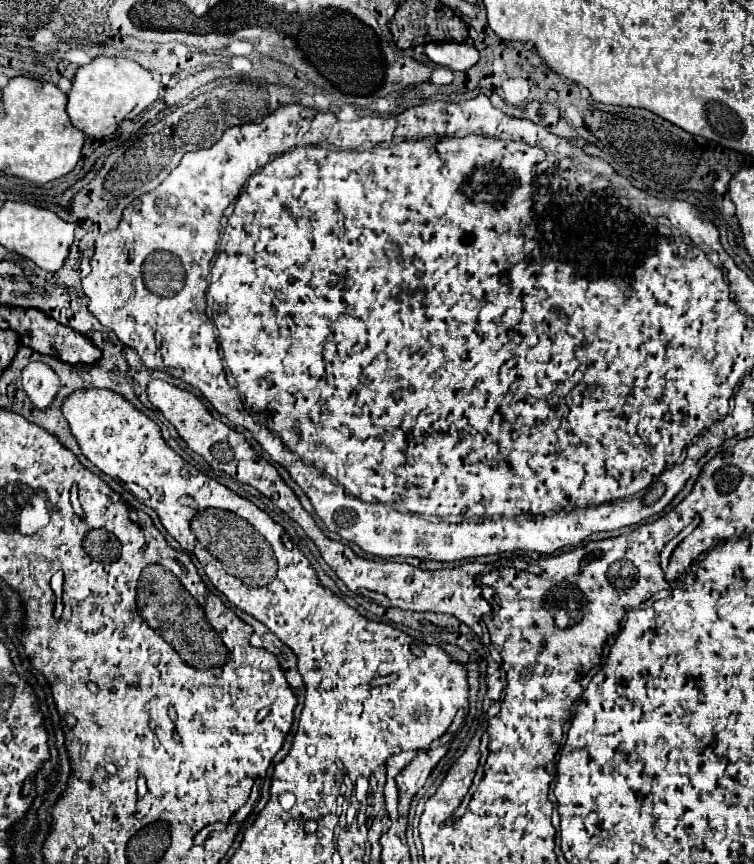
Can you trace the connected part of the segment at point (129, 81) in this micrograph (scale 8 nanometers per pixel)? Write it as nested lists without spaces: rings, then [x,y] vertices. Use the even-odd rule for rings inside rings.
[[[97,57],[91,63],[79,67],[69,91],[67,113],[71,123],[87,137],[103,139],[111,135],[121,121],[137,117],[143,109],[157,101],[159,81],[133,59],[121,57]]]

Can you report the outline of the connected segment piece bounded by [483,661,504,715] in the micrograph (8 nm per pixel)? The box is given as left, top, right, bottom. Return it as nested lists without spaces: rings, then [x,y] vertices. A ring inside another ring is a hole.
[[[489,661],[485,681],[487,681],[487,695],[483,700],[483,715],[486,714],[493,703],[501,700],[504,689],[504,685],[500,680],[500,668],[495,661]]]

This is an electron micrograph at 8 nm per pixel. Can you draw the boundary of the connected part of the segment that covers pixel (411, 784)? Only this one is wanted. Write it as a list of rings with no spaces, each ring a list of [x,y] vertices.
[[[443,743],[443,745],[433,747],[433,749],[417,751],[415,759],[397,775],[397,787],[399,787],[399,817],[407,817],[409,803],[411,803],[415,791],[419,791],[425,785],[429,773],[437,765],[437,761],[447,753],[447,749],[449,749],[449,743]]]

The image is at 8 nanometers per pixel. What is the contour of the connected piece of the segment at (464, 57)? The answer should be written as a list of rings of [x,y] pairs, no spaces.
[[[453,41],[427,43],[425,45],[425,55],[431,63],[441,65],[441,67],[449,67],[453,71],[467,71],[479,59],[479,53],[473,45],[453,43]]]

